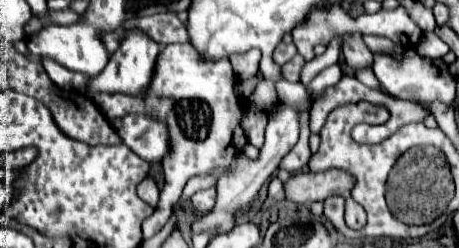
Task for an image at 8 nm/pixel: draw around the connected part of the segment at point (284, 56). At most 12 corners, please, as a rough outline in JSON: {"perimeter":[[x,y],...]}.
{"perimeter":[[277,44],[273,60],[289,62],[297,54],[295,44]]}

